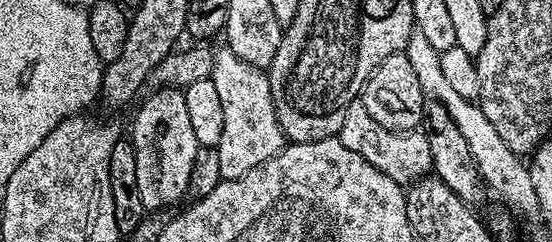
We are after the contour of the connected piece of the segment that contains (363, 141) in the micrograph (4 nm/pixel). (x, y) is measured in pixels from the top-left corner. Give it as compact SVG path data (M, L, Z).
M360 101L348 105L348 109L344 113L344 125L339 129L336 137L344 145L348 145L348 149L352 149L352 153L360 153L360 157L364 157L364 161L368 161L368 165L376 165L376 169L380 169L380 173L392 177L392 181L397 183L413 185L419 179L427 178L431 174L433 163L428 149L426 132L421 129L412 131L388 129L384 125L380 125L380 121L374 120Z

